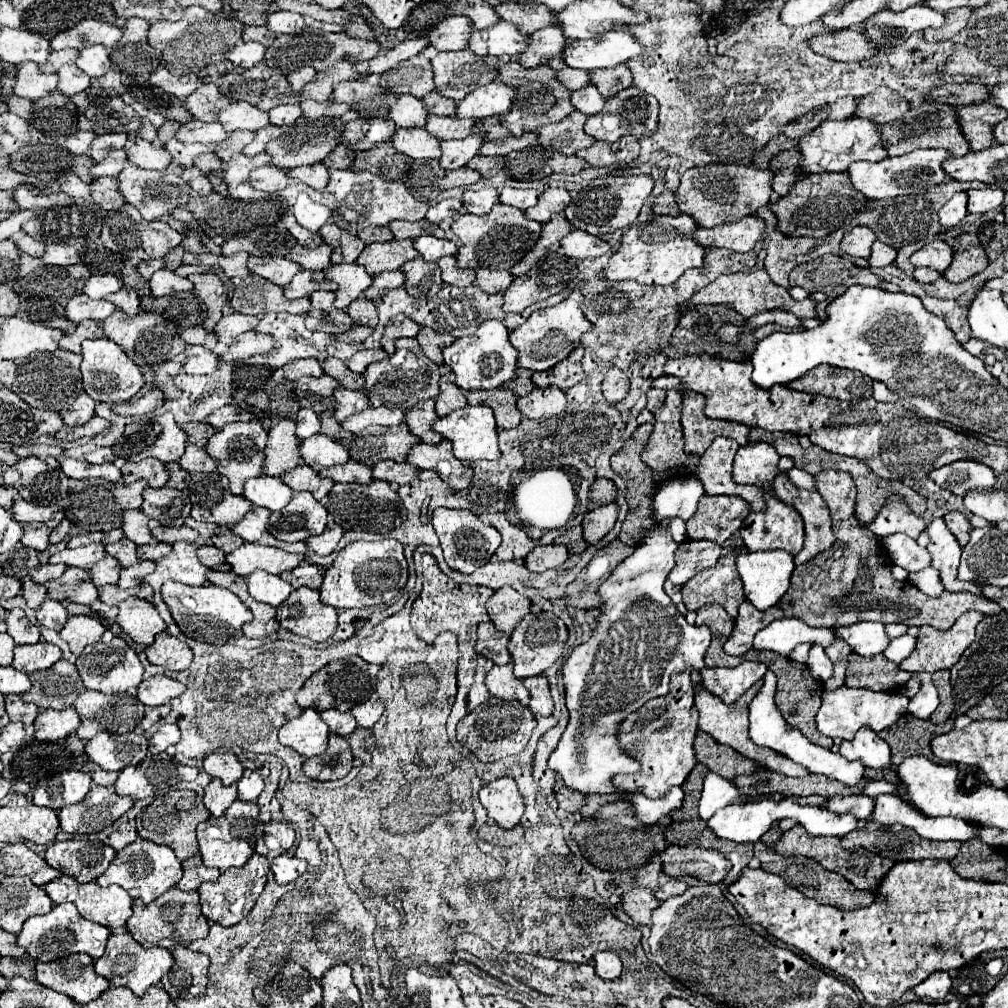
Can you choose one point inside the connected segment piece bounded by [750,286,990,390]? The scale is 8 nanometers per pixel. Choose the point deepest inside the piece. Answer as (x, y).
(868, 329)

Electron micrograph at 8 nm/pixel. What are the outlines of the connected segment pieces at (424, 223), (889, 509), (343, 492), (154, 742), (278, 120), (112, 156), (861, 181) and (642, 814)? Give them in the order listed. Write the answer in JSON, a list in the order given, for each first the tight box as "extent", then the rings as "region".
[{"extent":[388,220,444,240],"region":[[[394,220],[388,226],[394,232],[396,240],[406,240],[406,238],[418,238],[418,236],[426,236],[432,234],[436,238],[444,238],[444,230],[438,224],[432,224],[428,220],[420,220],[420,222],[408,222],[408,220]]]},{"extent":[868,498,926,540],"region":[[[892,498],[880,510],[876,520],[872,524],[868,524],[868,528],[878,536],[890,536],[896,532],[904,532],[916,540],[920,536],[920,532],[926,528],[926,522],[924,522],[924,518],[914,516],[900,498]]]},{"extent":[324,480,408,534],"region":[[[380,480],[370,484],[336,484],[324,500],[324,506],[334,516],[334,522],[338,522],[346,532],[388,534],[390,530],[398,528],[408,514],[404,504],[400,504],[398,492],[388,482]]]},{"extent":[148,724,180,754],"region":[[[164,724],[150,738],[148,750],[152,754],[160,754],[160,752],[166,752],[170,746],[176,746],[178,742],[180,742],[180,728],[176,728],[176,724]]]},{"extent":[270,104,302,126],"region":[[[282,104],[272,108],[270,112],[270,122],[276,126],[284,126],[284,124],[294,124],[302,112],[300,112],[300,104]]]},{"extent":[92,150,126,176],"region":[[[112,150],[102,162],[92,168],[92,176],[118,176],[126,162],[126,150]]]},{"extent":[848,148,952,198],"region":[[[942,148],[934,150],[914,150],[898,158],[884,158],[880,162],[854,162],[848,168],[852,186],[862,192],[866,198],[890,198],[890,196],[904,196],[904,194],[918,194],[932,186],[938,186],[948,180],[948,174],[942,168],[942,162],[948,160],[952,154]]]},{"extent":[630,788,684,824],"region":[[[672,788],[672,792],[668,792],[662,798],[656,798],[656,800],[646,798],[644,794],[632,794],[632,798],[630,798],[636,816],[644,824],[656,824],[668,812],[680,808],[682,806],[682,800],[684,800],[682,788]]]}]

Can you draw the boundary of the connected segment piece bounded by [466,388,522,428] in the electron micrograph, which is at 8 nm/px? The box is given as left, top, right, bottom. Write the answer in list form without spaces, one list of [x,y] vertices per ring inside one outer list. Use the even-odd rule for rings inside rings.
[[[494,388],[494,390],[472,390],[466,392],[468,404],[488,404],[494,410],[496,422],[500,428],[516,428],[522,420],[522,412],[516,408],[518,396],[514,396],[506,388]]]

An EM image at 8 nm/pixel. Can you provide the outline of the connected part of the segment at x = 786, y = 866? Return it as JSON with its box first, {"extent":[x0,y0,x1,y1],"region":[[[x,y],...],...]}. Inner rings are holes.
{"extent":[754,842,874,910],"region":[[[756,842],[754,848],[754,856],[762,862],[762,870],[778,874],[786,880],[788,886],[800,890],[804,896],[818,900],[820,904],[830,904],[842,910],[854,910],[854,908],[862,908],[874,902],[874,894],[868,890],[858,890],[852,884],[848,884],[848,880],[844,880],[844,876],[836,874],[836,872],[828,872],[826,868],[822,868],[822,864],[816,864],[816,860],[806,858],[806,856],[780,856],[776,850],[764,846],[762,842]]]}

